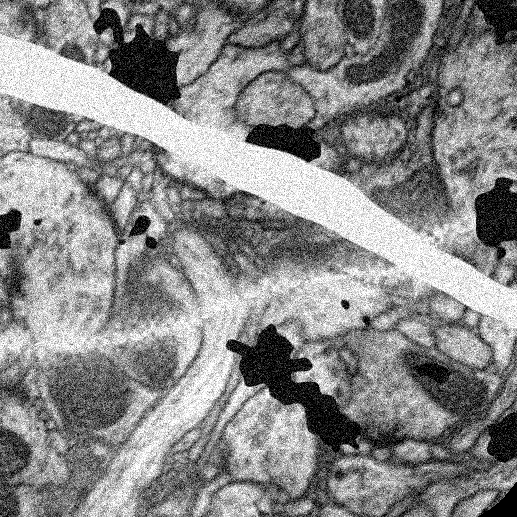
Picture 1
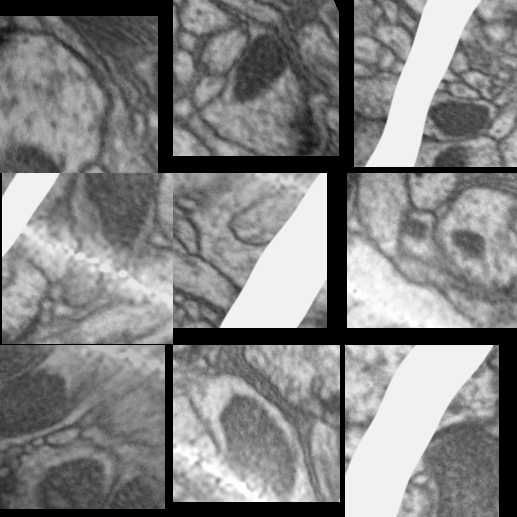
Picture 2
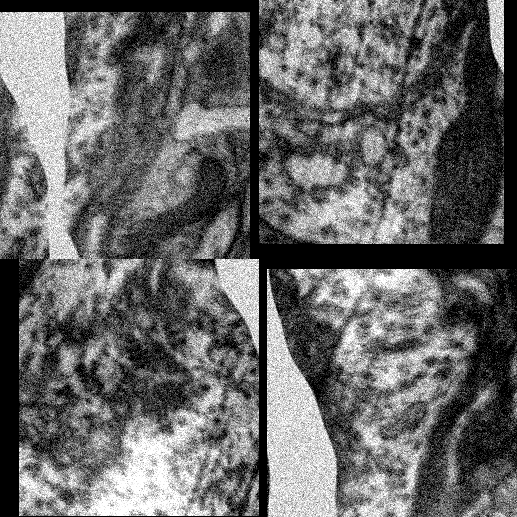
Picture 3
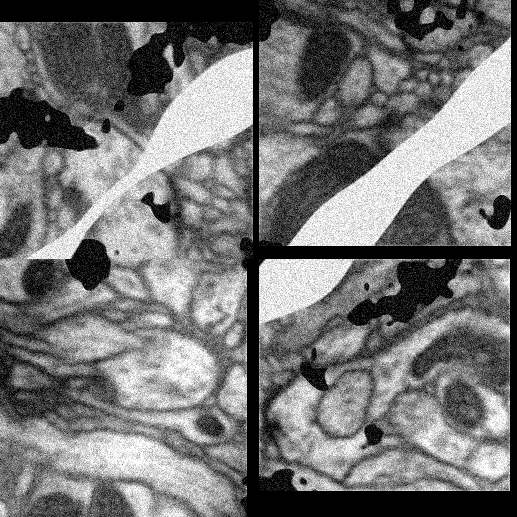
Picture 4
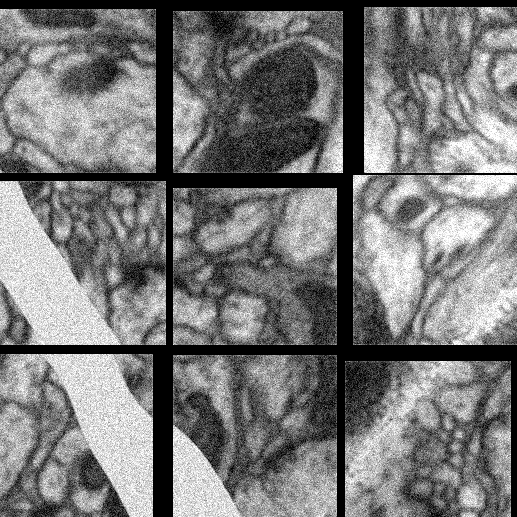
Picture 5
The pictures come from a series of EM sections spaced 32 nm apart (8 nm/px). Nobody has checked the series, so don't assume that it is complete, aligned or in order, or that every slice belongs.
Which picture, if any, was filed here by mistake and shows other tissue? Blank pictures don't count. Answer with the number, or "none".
3

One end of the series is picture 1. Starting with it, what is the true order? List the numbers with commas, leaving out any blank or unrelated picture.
1, 4, 5, 2

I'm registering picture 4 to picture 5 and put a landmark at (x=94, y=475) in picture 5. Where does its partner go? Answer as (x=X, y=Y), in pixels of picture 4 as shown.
(x=470, y=409)

